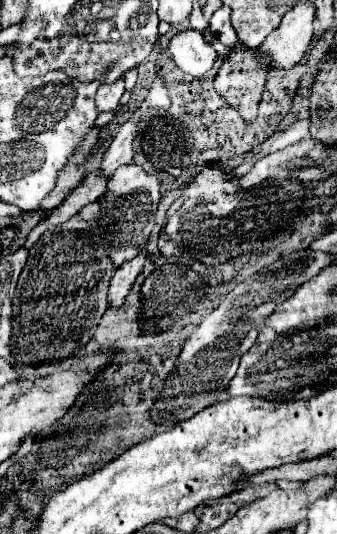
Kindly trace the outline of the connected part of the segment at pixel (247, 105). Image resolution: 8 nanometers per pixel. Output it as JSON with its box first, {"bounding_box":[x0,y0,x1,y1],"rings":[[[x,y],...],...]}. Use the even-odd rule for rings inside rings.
{"bounding_box":[214,46,268,124],"rings":[[[236,46],[232,52],[230,52],[230,58],[226,58],[226,62],[220,66],[216,78],[214,78],[214,88],[220,86],[220,96],[230,104],[234,106],[240,116],[244,118],[246,124],[252,124],[258,116],[258,102],[262,98],[262,90],[264,90],[264,84],[266,84],[266,78],[268,78],[268,62],[266,58],[262,58],[258,54],[258,50],[252,50],[252,48],[246,48],[246,46]]]}

